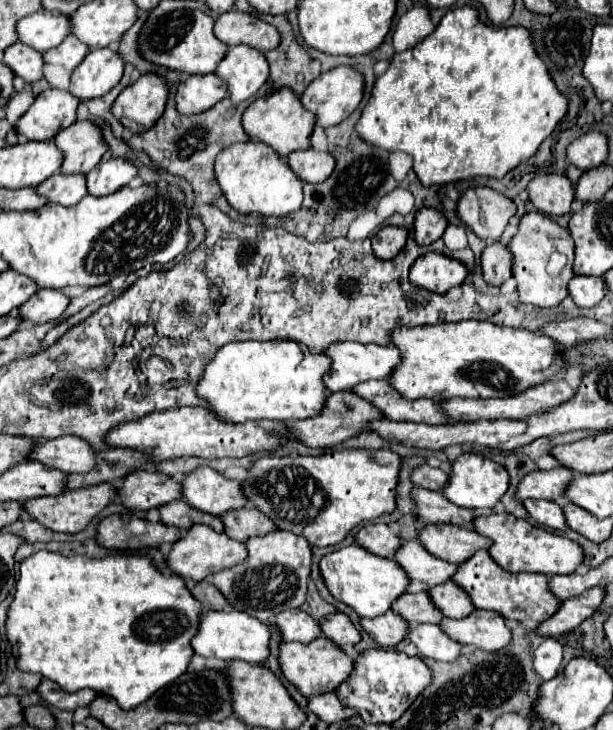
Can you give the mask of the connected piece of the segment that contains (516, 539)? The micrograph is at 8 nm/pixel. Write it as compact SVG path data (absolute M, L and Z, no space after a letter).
M491 514L491 516L477 516L473 528L489 536L495 544L489 548L489 554L503 570L511 572L539 572L539 574L573 574L585 560L583 548L565 538L557 536L541 526L533 526L527 520L519 520L511 514Z

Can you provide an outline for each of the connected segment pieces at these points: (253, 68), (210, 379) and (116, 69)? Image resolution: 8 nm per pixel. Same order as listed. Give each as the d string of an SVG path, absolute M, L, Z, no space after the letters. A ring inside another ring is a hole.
M229 46L225 58L213 72L227 84L233 104L241 104L255 96L269 78L269 64L259 50L249 46Z
M295 340L231 342L223 346L199 380L197 394L227 422L281 420L295 422L319 416L327 402L323 376L331 370L331 358L311 352Z
M91 50L71 74L69 92L79 100L107 94L123 76L123 60L113 50Z

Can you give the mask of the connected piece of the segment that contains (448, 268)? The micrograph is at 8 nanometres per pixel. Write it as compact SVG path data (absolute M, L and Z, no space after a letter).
M429 252L415 260L409 272L409 280L417 288L445 294L453 286L461 286L467 278L467 268L459 260L451 260L443 254Z

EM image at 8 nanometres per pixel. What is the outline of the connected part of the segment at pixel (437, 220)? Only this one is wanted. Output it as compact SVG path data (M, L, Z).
M421 208L415 214L415 224L413 224L413 234L415 234L415 242L419 246L429 246L435 240L439 240L443 236L447 228L447 220L441 212L433 210L433 208Z

